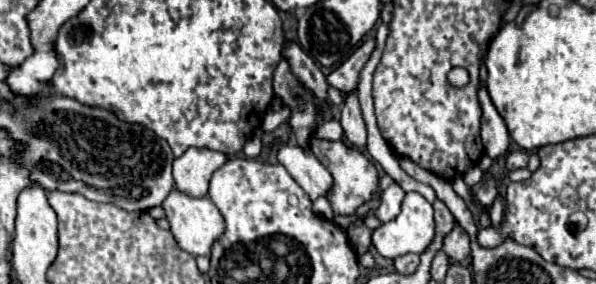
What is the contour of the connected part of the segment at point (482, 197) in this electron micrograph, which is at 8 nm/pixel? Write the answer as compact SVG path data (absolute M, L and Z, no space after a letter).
M488 178L488 180L484 180L484 184L480 186L480 190L476 192L476 198L478 198L478 202L482 204L482 206L492 206L492 202L496 200L496 184L494 184L494 180L492 178Z

